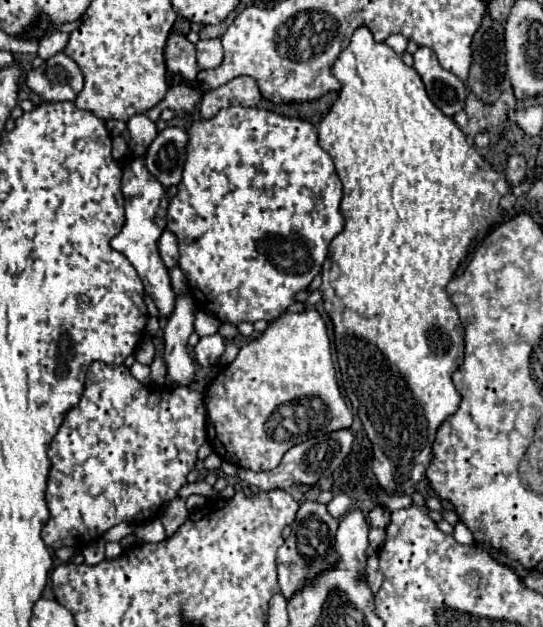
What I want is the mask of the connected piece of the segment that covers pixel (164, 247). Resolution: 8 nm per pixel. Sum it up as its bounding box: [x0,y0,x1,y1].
[158,230,178,268]

